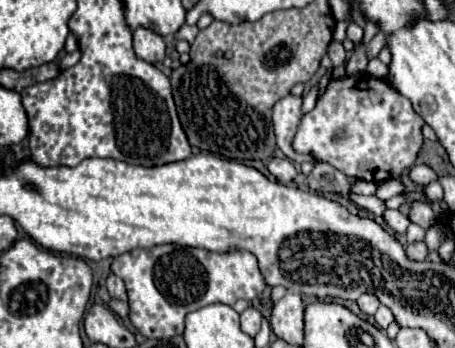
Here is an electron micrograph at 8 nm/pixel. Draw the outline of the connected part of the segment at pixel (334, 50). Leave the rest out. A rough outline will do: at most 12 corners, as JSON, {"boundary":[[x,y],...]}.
{"boundary":[[332,42],[328,57],[334,64],[334,78],[346,78],[344,46]]}

